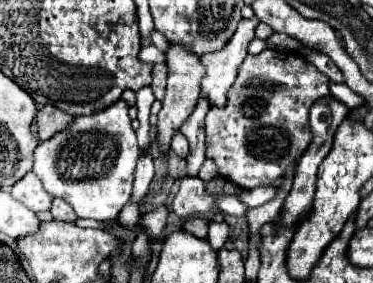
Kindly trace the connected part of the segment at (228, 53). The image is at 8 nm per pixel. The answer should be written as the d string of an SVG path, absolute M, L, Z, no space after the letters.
M253 16L251 20L241 20L235 36L225 44L219 52L209 52L201 58L207 74L201 82L201 92L209 98L211 106L225 106L227 104L227 92L237 76L237 66L247 56L247 46L255 38L255 28L259 24L259 18Z

